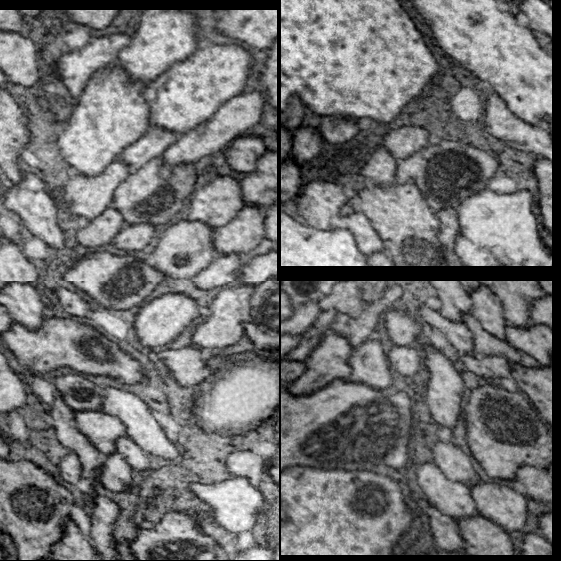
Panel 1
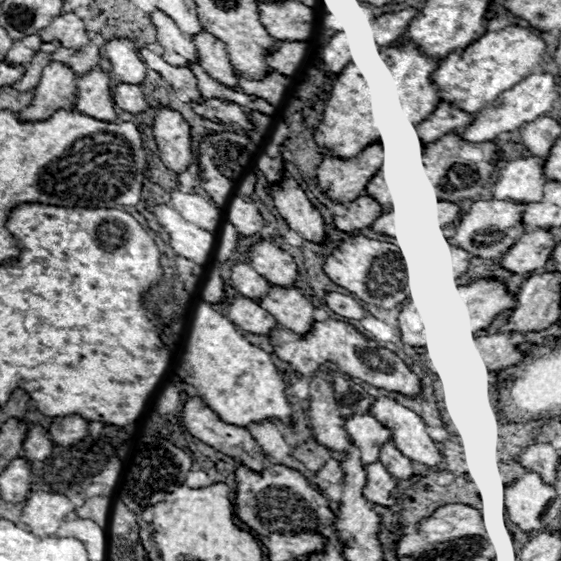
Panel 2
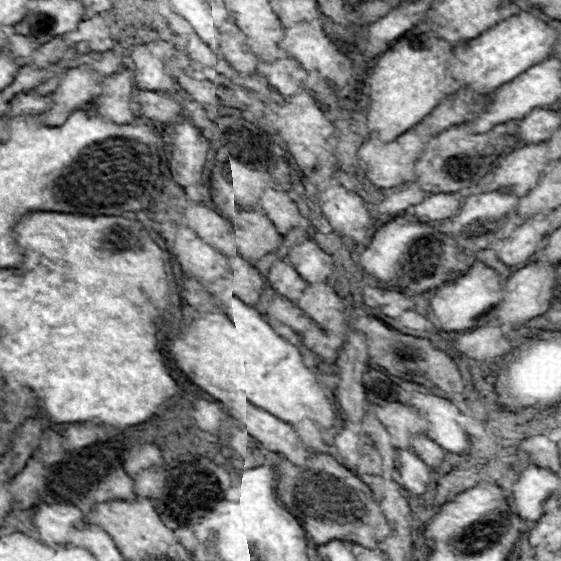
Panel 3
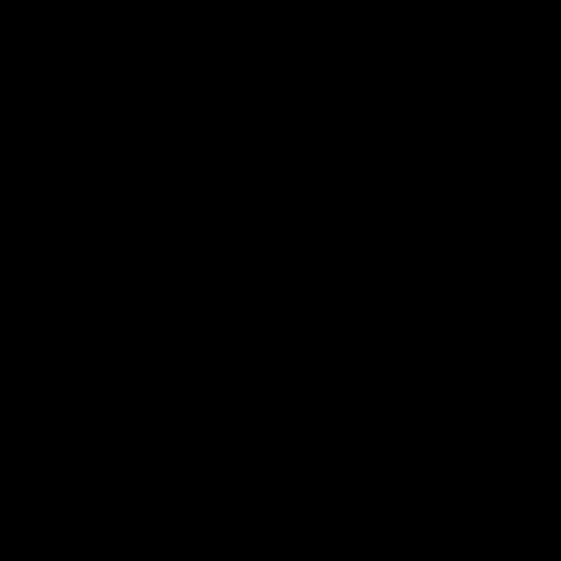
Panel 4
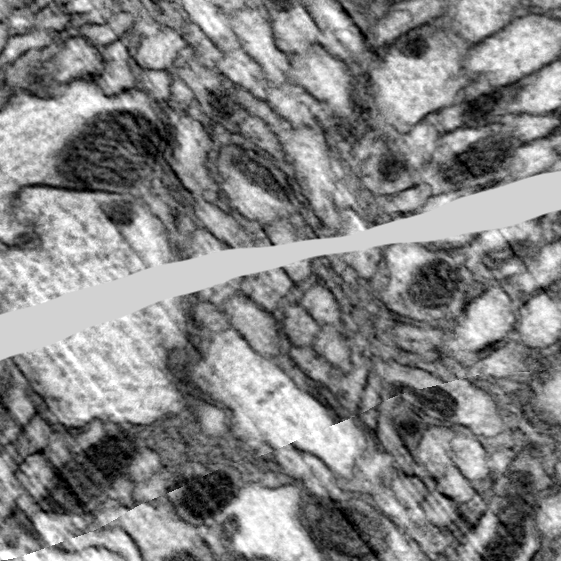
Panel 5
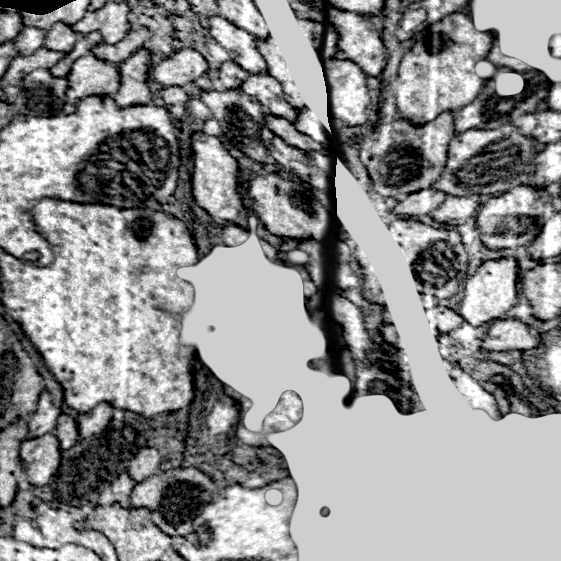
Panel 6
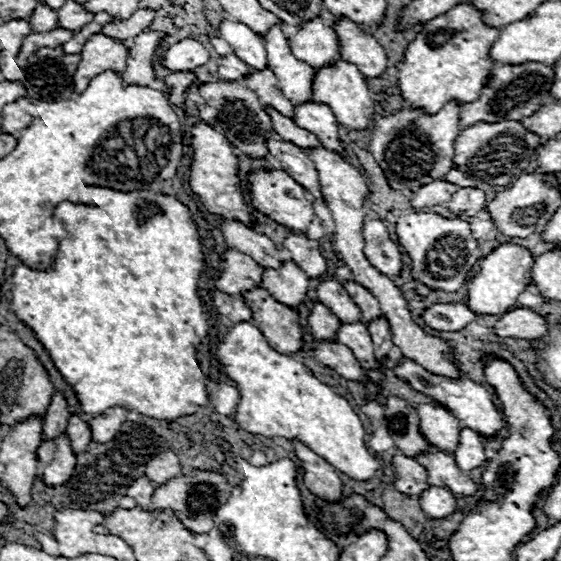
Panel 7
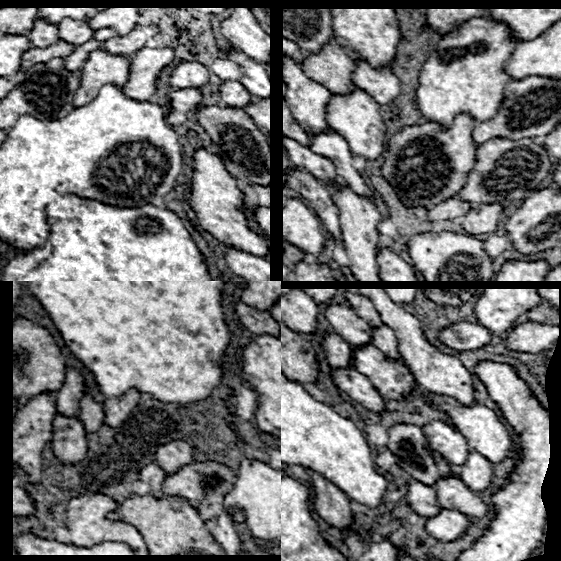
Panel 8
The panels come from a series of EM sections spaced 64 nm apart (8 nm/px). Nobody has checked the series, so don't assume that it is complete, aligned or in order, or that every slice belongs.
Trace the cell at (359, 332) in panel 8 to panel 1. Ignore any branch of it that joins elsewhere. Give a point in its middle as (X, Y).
(5, 261)

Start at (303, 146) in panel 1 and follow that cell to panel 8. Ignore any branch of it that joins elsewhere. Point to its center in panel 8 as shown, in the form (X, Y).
(92, 414)

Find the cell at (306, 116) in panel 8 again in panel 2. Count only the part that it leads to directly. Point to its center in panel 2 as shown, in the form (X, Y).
(227, 13)

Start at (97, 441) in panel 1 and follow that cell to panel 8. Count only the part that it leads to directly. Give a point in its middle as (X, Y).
(445, 439)

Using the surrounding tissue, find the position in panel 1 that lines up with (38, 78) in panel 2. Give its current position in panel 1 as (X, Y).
(322, 344)

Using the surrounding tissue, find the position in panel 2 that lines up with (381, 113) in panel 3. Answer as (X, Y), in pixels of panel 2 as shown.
(347, 125)

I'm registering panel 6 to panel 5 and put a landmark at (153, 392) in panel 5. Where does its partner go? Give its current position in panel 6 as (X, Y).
(159, 381)

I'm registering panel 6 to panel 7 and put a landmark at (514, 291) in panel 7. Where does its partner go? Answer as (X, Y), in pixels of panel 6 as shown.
(511, 300)

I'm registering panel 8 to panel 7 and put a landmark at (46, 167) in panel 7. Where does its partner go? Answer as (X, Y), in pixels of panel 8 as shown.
(30, 165)

